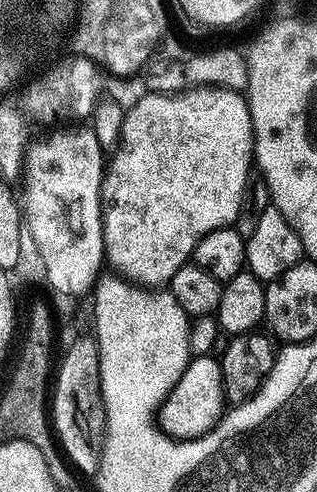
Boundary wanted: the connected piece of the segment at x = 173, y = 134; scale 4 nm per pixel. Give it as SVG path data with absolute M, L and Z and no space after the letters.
M195 87L180 93L145 93L145 96L138 101L132 108L131 106L126 110L125 120L121 126L121 146L112 154L108 160L107 170L104 179L101 180L101 194L99 196L100 202L105 202L105 212L100 212L99 218L103 221L103 237L105 238L105 258L111 264L114 263L116 270L124 275L124 278L138 284L138 285L165 285L169 280L175 277L175 273L179 273L179 269L184 263L190 262L193 258L193 251L199 245L201 236L211 233L220 227L232 227L237 222L239 213L241 212L241 203L245 199L245 189L251 182L251 174L255 167L255 156L253 153L253 121L251 113L249 112L249 100L240 91L228 91L226 87Z

